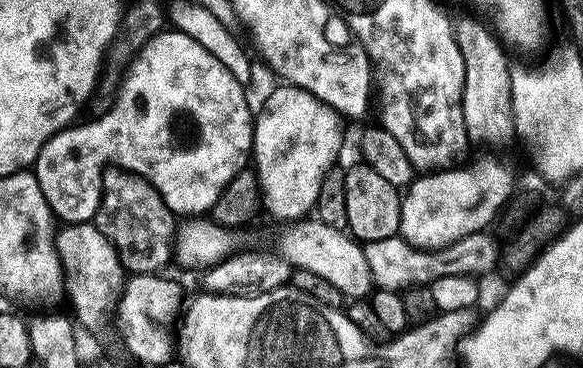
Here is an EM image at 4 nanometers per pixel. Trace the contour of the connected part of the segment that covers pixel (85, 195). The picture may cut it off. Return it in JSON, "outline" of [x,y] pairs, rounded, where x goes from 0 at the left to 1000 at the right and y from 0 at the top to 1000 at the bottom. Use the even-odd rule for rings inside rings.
{"outline":[[[298,76],[278,79],[223,168],[201,239],[194,291],[173,321],[105,353],[67,413],[60,470],[81,554],[103,601],[106,592],[106,606],[139,603],[139,549],[168,546],[173,465],[192,446],[250,484],[298,584],[345,587],[364,573],[388,500],[422,459],[431,429],[437,310],[427,302],[420,242],[376,160],[328,98]]]}

